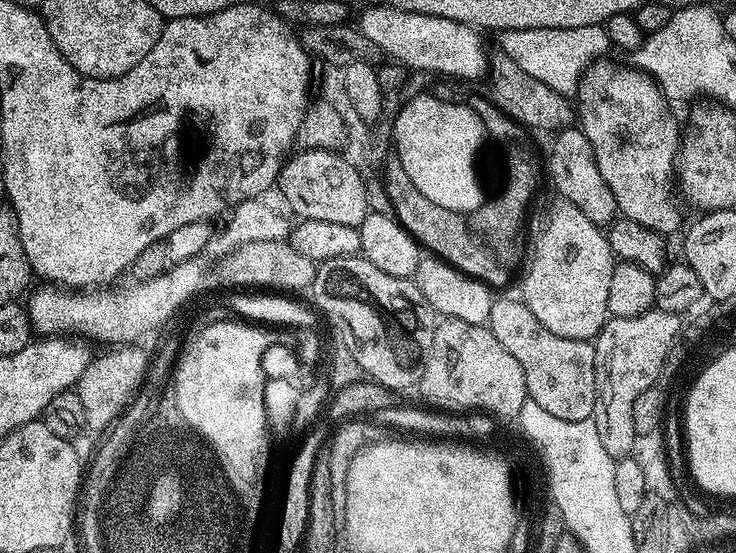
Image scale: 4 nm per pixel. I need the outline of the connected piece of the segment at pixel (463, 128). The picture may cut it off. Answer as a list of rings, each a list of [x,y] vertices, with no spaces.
[[[419,95],[416,96],[412,101],[406,102],[402,106],[401,112],[398,114],[396,121],[394,122],[393,134],[392,134],[392,144],[394,145],[394,155],[397,160],[402,162],[402,170],[406,170],[406,181],[409,185],[413,184],[416,187],[415,195],[417,197],[425,196],[431,202],[436,203],[438,206],[446,206],[446,210],[452,210],[459,212],[461,214],[471,214],[478,211],[485,203],[486,198],[484,198],[484,192],[480,189],[480,180],[476,177],[476,155],[480,152],[480,143],[486,140],[486,133],[483,128],[481,118],[478,118],[478,114],[474,110],[470,110],[467,103],[458,102],[455,99],[450,98],[446,104],[436,104],[436,100],[431,100],[431,98],[424,98]]]

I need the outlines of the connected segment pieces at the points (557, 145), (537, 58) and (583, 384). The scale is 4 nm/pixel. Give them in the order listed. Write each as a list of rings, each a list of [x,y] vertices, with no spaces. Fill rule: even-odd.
[[[571,126],[555,133],[552,149],[548,152],[548,172],[552,175],[552,184],[561,193],[563,199],[570,201],[590,222],[601,226],[611,225],[618,213],[614,194],[610,194],[610,186],[606,186],[606,178],[602,178],[598,170],[598,162],[594,162],[594,150],[579,127]]]
[[[601,25],[574,26],[573,28],[535,28],[534,30],[506,30],[499,33],[499,50],[505,57],[526,70],[533,78],[538,78],[545,86],[550,86],[558,94],[572,98],[580,78],[591,61],[609,51],[608,35]]]
[[[504,296],[493,299],[490,306],[490,318],[486,327],[494,334],[494,338],[498,338],[498,342],[502,342],[502,346],[506,346],[506,350],[516,359],[518,366],[522,366],[522,378],[526,378],[526,390],[528,391],[528,399],[538,402],[538,406],[542,406],[542,410],[546,410],[546,414],[554,414],[554,418],[566,418],[566,422],[582,422],[592,418],[594,410],[594,398],[596,397],[596,383],[594,382],[594,366],[596,365],[596,346],[590,340],[575,340],[574,338],[562,338],[562,334],[554,334],[554,330],[546,330],[546,326],[542,326],[542,322],[538,322],[538,318],[534,318],[534,314],[530,314],[530,310],[524,305],[523,299],[516,298],[511,300],[510,297]]]

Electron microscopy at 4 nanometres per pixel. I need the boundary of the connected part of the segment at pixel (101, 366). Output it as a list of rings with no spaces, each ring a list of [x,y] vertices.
[[[131,344],[112,346],[101,352],[104,352],[101,356],[93,355],[89,359],[88,365],[75,382],[74,390],[78,394],[78,402],[82,402],[84,428],[87,431],[103,433],[112,428],[143,387],[148,365],[137,347]]]

